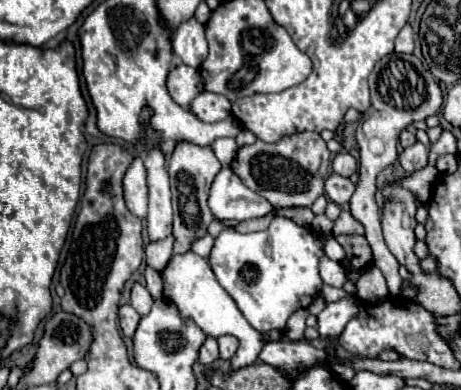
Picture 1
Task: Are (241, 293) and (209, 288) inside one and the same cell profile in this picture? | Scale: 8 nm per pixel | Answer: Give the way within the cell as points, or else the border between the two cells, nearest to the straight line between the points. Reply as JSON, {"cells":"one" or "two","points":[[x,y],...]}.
{"cells":"two","points":[[207,258],[217,282],[231,295],[231,298],[237,304],[237,308],[241,310],[241,314],[245,316],[247,322],[257,330]]}

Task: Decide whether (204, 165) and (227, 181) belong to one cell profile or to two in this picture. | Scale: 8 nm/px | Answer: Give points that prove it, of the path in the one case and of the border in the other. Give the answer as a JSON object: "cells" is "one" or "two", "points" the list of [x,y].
{"cells":"two","points":[[215,220],[213,214],[210,213],[207,200],[213,180],[222,167]]}

